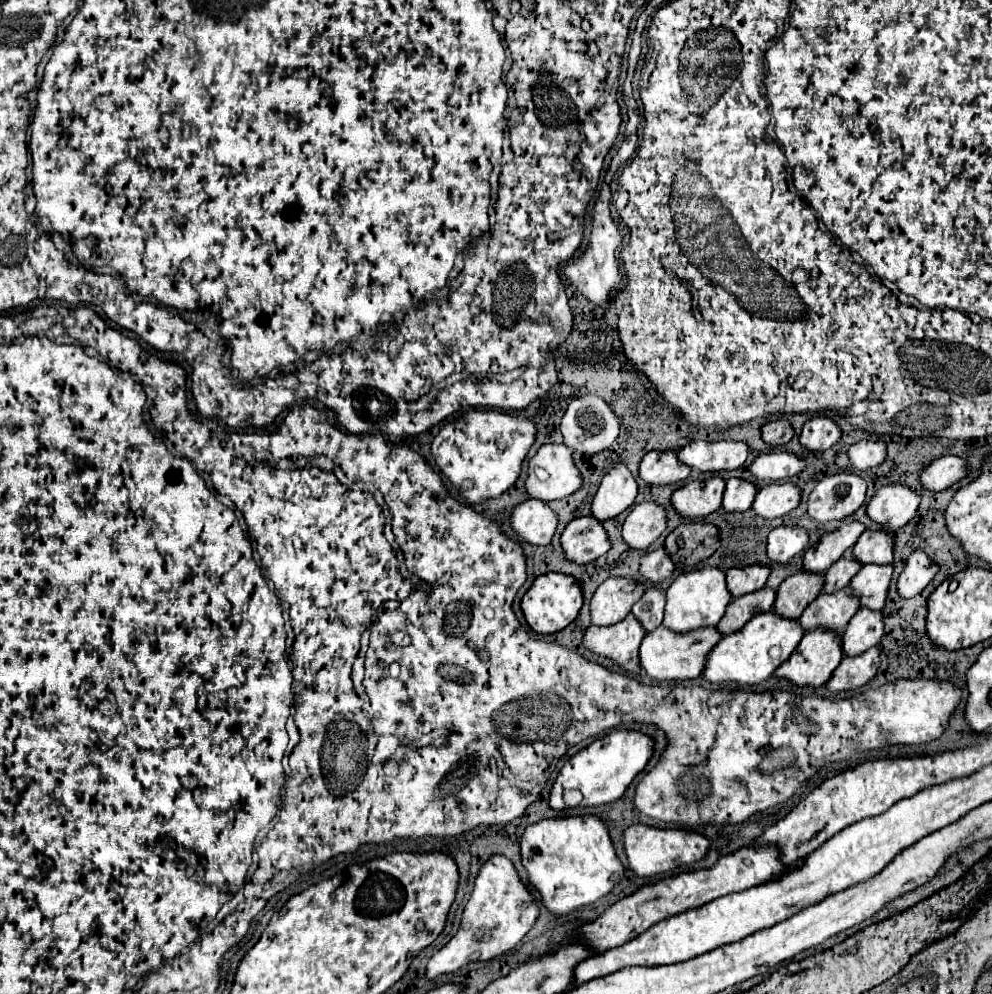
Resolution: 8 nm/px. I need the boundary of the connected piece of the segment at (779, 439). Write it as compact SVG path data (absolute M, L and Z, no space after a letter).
M766 422L762 426L762 440L768 444L768 446L774 446L774 448L780 448L784 444L788 444L788 440L792 438L794 430L788 422Z

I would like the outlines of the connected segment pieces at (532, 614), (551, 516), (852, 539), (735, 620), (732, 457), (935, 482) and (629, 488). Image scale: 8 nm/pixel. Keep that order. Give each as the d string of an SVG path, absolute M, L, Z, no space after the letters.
M556 572L542 574L532 582L532 586L524 594L520 606L522 606L528 626L536 634L556 634L560 630L564 630L572 620L576 620L580 606L582 606L582 590L572 576L556 574Z
M528 498L522 504L518 504L510 516L510 526L518 540L528 542L532 546L550 544L556 524L558 520L550 506L534 498Z
M846 524L836 532L824 534L820 542L806 550L804 554L804 572L824 574L836 560L840 560L864 532L862 524Z
M762 588L762 590L756 590L754 594L746 594L746 596L734 598L728 604L728 610L726 610L724 618L718 622L716 630L722 636L738 632L738 628L742 628L756 614L770 612L774 600L776 600L776 592L770 590L770 588Z
M718 440L718 442L690 442L678 452L678 460L700 472L736 470L744 464L748 446L744 442Z
M942 456L920 472L920 482L924 490L940 492L956 484L964 476L966 476L966 466L960 456Z
M624 464L612 468L604 478L592 502L592 516L600 522L626 512L638 494L638 484Z

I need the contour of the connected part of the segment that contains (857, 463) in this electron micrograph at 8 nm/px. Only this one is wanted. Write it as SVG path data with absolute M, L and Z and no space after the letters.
M860 440L848 448L848 458L856 470L868 470L874 466L880 466L886 458L886 444Z

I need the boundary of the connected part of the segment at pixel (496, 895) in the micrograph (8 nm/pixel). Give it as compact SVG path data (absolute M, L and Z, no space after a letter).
M492 856L480 868L470 900L462 912L462 924L452 940L440 948L426 966L426 978L456 972L472 960L492 960L512 950L534 926L538 918L538 904L522 884L516 868L504 856Z

